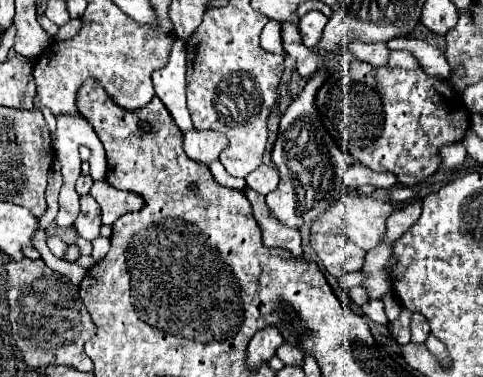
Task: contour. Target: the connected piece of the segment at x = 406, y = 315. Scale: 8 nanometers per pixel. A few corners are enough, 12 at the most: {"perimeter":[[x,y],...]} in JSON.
{"perimeter":[[410,312],[390,324],[394,340],[404,346],[410,342]]}

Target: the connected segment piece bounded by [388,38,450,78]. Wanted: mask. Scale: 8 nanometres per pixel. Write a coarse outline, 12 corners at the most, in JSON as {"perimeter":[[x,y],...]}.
{"perimeter":[[394,38],[390,50],[410,52],[420,68],[434,78],[448,78],[450,64],[436,46]]}

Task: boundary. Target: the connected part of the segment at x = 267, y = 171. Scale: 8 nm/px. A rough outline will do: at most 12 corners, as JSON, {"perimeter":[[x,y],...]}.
{"perimeter":[[262,166],[246,176],[252,190],[266,196],[278,186],[278,170]]}

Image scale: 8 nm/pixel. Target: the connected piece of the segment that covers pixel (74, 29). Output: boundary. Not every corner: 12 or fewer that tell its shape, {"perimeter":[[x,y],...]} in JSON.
{"perimeter":[[80,19],[59,27],[56,40],[74,37],[82,27]]}

